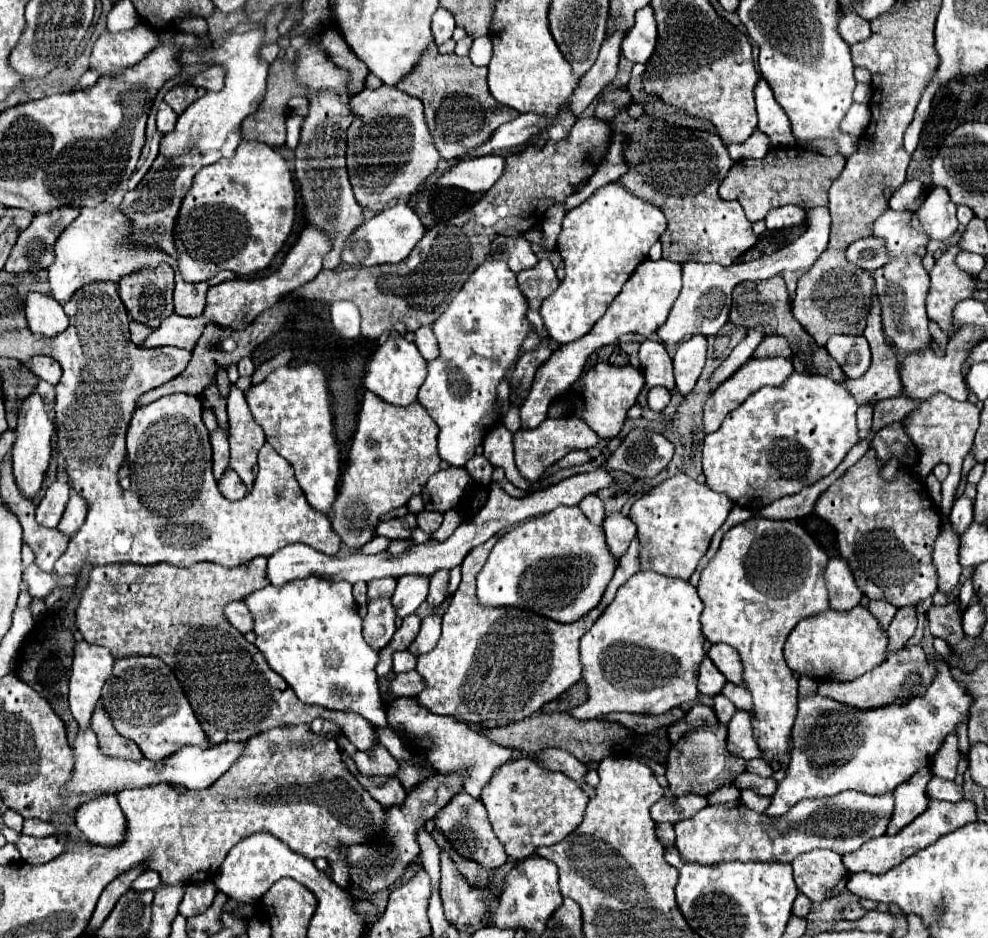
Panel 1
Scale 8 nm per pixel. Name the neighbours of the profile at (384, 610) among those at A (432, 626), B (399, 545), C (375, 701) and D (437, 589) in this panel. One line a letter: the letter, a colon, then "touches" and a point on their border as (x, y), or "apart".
A: apart
B: apart
C: touches (365, 639)
D: apart

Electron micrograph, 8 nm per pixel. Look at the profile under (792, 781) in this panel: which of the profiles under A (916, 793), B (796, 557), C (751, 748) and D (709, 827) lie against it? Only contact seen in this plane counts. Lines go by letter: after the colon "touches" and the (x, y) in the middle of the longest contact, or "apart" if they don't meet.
A: touches (911, 777)
B: touches (790, 734)
C: apart
D: touches (827, 796)

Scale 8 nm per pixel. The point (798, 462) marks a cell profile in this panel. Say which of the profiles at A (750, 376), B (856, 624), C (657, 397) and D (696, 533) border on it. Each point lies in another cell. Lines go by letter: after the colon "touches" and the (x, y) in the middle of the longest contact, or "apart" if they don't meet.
A: touches (747, 397)
B: apart
C: apart
D: touches (720, 492)

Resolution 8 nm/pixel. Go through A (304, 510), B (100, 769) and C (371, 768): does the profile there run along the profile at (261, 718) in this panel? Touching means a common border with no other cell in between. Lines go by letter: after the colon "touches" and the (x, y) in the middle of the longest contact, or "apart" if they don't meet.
A: touches (181, 565)
B: touches (227, 741)
C: touches (368, 748)

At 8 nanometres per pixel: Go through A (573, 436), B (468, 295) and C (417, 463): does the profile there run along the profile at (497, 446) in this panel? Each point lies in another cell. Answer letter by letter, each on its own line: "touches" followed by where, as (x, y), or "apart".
A: touches (512, 447)
B: touches (489, 431)
C: apart

